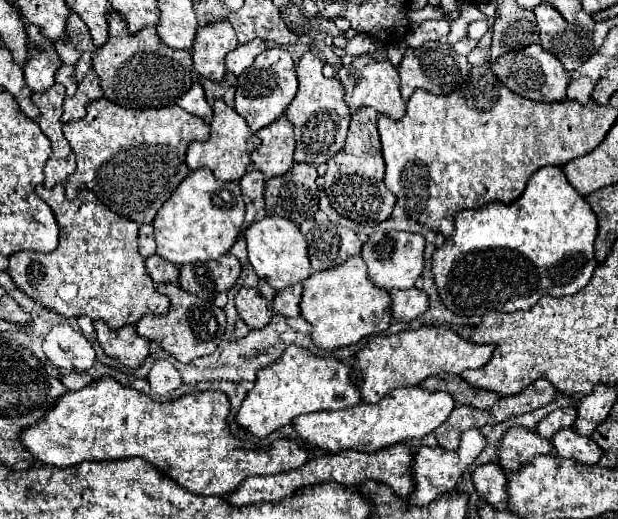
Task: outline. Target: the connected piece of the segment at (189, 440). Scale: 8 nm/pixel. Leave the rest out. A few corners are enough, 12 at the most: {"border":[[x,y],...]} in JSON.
{"border":[[105,376],[21,432],[57,468],[139,456],[191,494],[307,462],[227,430],[229,398]]}

